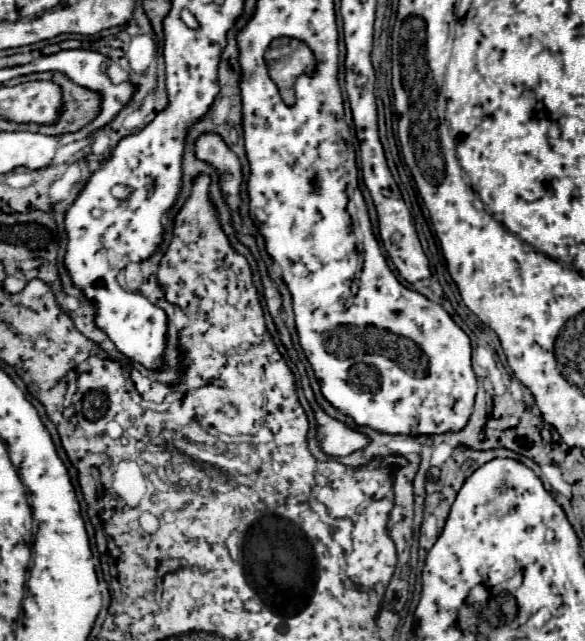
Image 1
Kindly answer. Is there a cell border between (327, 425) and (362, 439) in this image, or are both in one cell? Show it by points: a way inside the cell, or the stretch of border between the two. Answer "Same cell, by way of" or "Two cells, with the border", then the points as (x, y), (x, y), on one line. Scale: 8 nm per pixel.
Same cell, by way of (345, 433)

